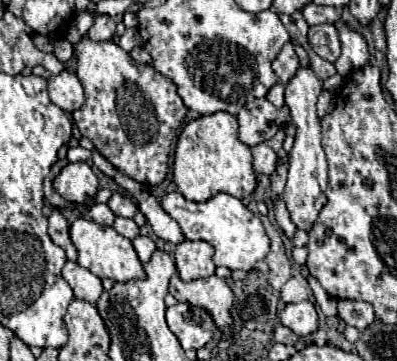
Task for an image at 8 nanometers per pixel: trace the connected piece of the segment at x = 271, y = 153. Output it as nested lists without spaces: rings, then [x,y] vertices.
[[[257,144],[251,148],[253,152],[253,168],[257,174],[273,174],[277,166],[277,154],[271,146],[267,144]]]

